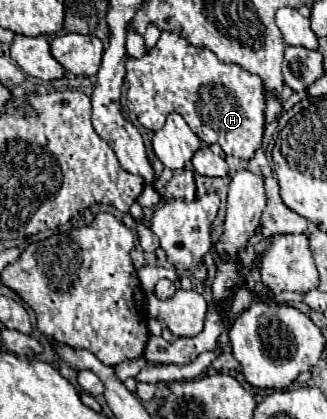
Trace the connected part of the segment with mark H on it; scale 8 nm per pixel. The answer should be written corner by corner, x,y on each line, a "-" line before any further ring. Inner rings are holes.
164,30
158,44
142,58
126,62
128,110
150,130
160,130
166,116
178,112
190,130
206,144
218,144
228,156
250,160
264,134
264,86
256,74
238,64
226,64
202,46
190,44
180,30

